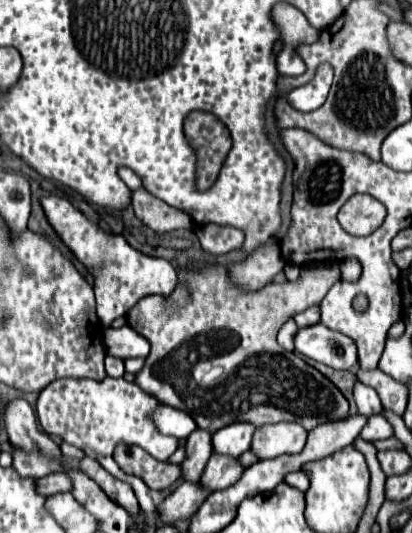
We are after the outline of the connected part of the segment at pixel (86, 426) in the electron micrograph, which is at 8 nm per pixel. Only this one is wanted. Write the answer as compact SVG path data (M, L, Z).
M106 377L102 381L87 379L57 379L39 393L37 417L47 435L55 435L61 441L79 447L87 457L111 457L117 445L139 445L159 461L169 461L177 451L179 441L171 435L163 435L151 419L153 409L159 403L143 393L135 383L121 378Z

